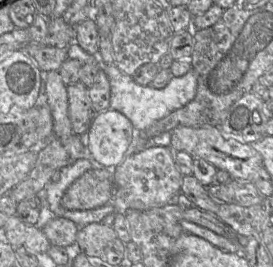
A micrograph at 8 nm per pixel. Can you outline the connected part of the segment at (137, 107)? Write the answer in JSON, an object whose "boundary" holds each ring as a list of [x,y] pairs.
{"boundary":[[[75,41],[67,47],[67,58],[76,59],[82,64],[98,62],[99,68],[107,75],[111,96],[110,108],[125,115],[132,123],[136,132],[144,132],[152,124],[178,110],[192,101],[197,92],[197,79],[193,69],[180,77],[171,77],[169,83],[162,89],[141,86],[134,82],[132,76],[121,72],[115,65],[107,65],[99,60],[98,55],[85,52]]]}

